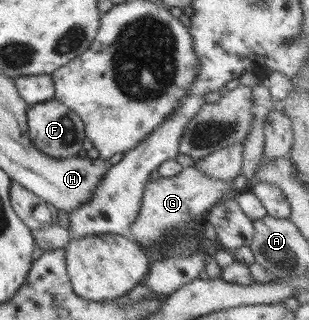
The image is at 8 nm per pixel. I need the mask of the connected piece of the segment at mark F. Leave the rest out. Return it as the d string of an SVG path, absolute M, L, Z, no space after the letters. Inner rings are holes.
M54 98L42 103L32 104L27 109L28 135L32 143L47 156L64 159L79 154L86 134L84 122L68 106Z

